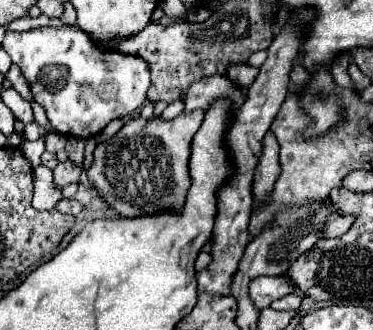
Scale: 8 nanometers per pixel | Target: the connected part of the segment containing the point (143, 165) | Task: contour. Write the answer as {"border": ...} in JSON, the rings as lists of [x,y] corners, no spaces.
{"border":[[[203,110],[183,112],[175,120],[129,118],[111,140],[97,144],[89,168],[91,186],[123,218],[153,216],[161,212],[181,214],[191,186],[191,142],[203,124],[203,118]]]}

